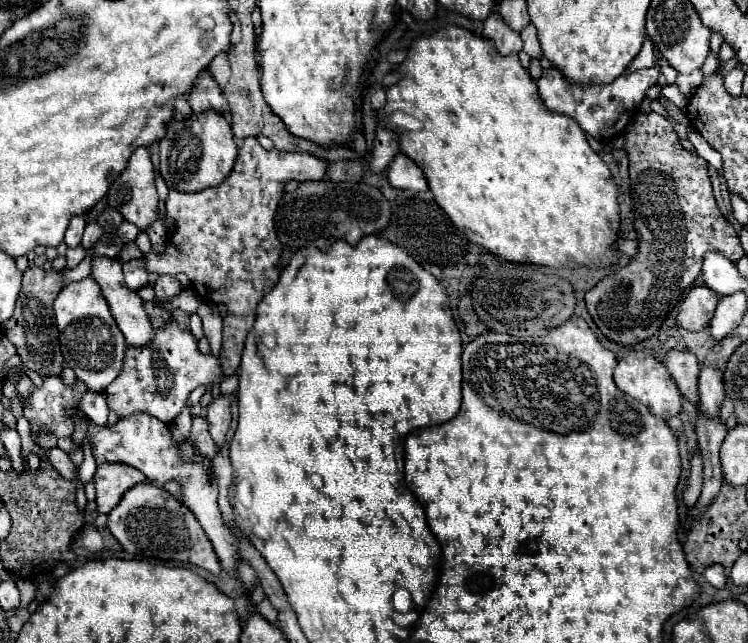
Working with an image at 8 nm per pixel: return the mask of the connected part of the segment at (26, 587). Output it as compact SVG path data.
M20 581L20 583L18 583L18 589L20 589L20 593L22 593L22 607L26 607L26 605L34 599L34 595L36 595L36 585L30 583L30 581Z

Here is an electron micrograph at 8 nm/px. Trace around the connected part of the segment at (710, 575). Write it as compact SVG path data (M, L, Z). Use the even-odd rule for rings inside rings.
M710 565L710 567L706 567L704 579L706 579L710 585L714 585L714 587L722 587L722 585L726 583L724 567L722 567L722 565Z

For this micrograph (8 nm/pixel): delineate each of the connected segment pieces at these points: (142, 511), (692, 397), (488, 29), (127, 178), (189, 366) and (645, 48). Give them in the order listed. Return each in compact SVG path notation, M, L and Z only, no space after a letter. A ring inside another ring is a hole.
M144 481L140 485L130 487L118 507L108 513L106 527L130 555L192 563L214 575L222 571L216 551L208 535L202 531L202 525L198 523L196 515L164 487L158 487L152 481Z
M670 349L664 355L662 363L674 375L674 381L678 383L682 395L692 403L698 403L698 373L700 373L700 365L698 365L696 355L686 351L686 349Z
M492 11L488 15L488 19L484 21L484 31L482 35L486 35L488 39L492 39L496 43L496 49L500 51L500 55L510 55L510 53L518 53L522 51L522 41L520 35L514 33L500 17L498 11Z
M136 147L126 169L112 181L108 195L106 195L110 207L118 209L124 219L128 219L130 223L134 223L140 231L144 231L158 215L158 195L156 195L156 187L154 187L154 167L150 161L150 153L146 147Z
M170 319L154 333L154 339L146 347L126 349L124 367L118 379L114 379L114 383L110 383L104 393L110 411L114 411L118 417L130 415L132 409L144 409L144 413L150 413L164 423L170 423L186 407L192 389L200 385L206 387L222 383L222 379L224 375L218 357L204 355L198 349L198 341L192 331Z
M648 36L645 37L641 51L631 62L630 70L650 68L654 65L654 46Z

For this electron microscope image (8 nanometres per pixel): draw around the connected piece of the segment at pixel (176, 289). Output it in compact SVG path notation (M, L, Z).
M160 275L160 277L156 279L156 283L154 283L154 291L156 291L156 297L158 297L160 301L166 301L166 299L170 299L172 295L180 293L182 287L180 287L180 283L178 283L176 277L172 277L172 275Z

